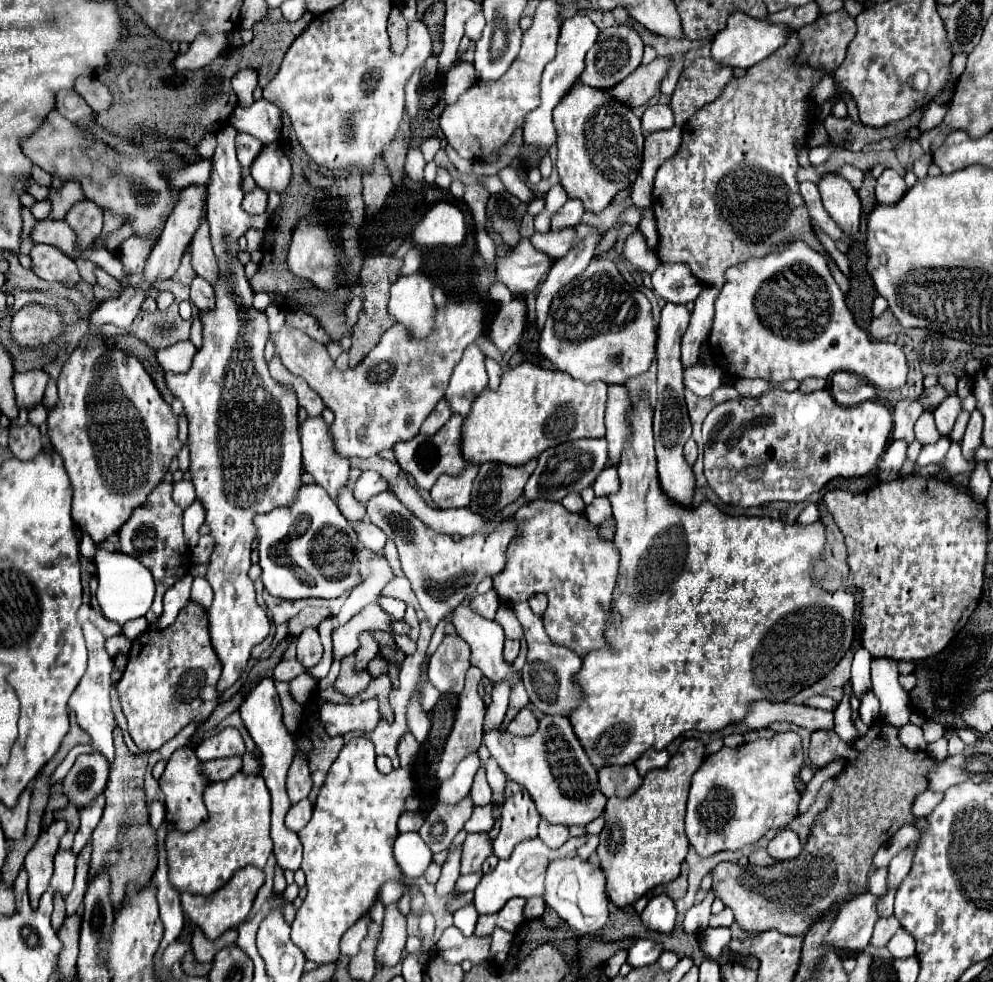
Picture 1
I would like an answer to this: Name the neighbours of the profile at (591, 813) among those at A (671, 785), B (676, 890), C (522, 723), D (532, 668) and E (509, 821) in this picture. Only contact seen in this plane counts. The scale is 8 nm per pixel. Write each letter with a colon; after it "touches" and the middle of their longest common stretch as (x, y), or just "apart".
A: touches (605, 806)
B: apart
C: touches (523, 736)
D: touches (557, 713)
E: touches (532, 801)

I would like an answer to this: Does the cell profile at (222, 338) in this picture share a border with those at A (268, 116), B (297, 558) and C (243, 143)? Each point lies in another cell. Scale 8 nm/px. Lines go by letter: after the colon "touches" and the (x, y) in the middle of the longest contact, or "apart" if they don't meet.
A: touches (233, 127)
B: touches (274, 508)
C: touches (236, 153)

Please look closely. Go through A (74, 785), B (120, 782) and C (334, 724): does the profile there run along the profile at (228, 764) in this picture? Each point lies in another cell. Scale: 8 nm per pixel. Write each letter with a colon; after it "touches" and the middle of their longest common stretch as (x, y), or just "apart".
A: apart
B: apart
C: apart

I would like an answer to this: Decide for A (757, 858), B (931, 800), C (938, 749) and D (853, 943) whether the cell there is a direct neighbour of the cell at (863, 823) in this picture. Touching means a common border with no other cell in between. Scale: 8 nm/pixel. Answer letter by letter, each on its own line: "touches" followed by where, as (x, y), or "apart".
A: touches (763, 865)
B: touches (914, 801)
C: touches (929, 756)
D: touches (853, 898)

